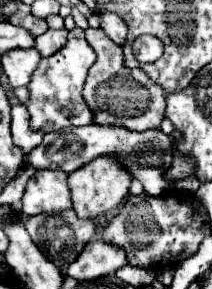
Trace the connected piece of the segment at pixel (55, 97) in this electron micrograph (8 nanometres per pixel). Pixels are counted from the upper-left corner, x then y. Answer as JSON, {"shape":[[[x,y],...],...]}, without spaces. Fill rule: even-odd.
{"shape":[[[74,28],[68,32],[68,42],[52,56],[42,58],[38,68],[32,74],[32,82],[28,84],[28,102],[26,108],[30,112],[30,126],[44,134],[72,128],[72,126],[88,126],[92,124],[92,110],[84,102],[82,88],[84,78],[88,76],[88,68],[96,62],[96,52],[84,38],[84,30]]]}

